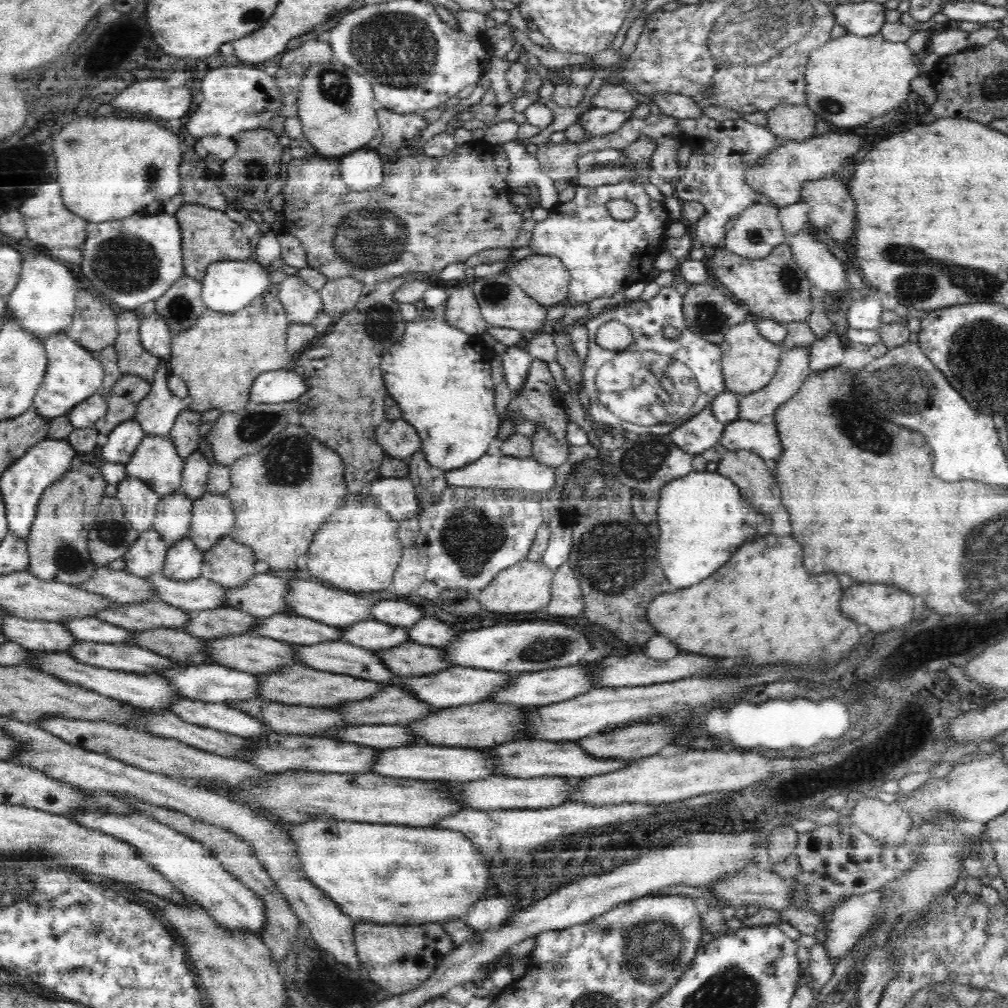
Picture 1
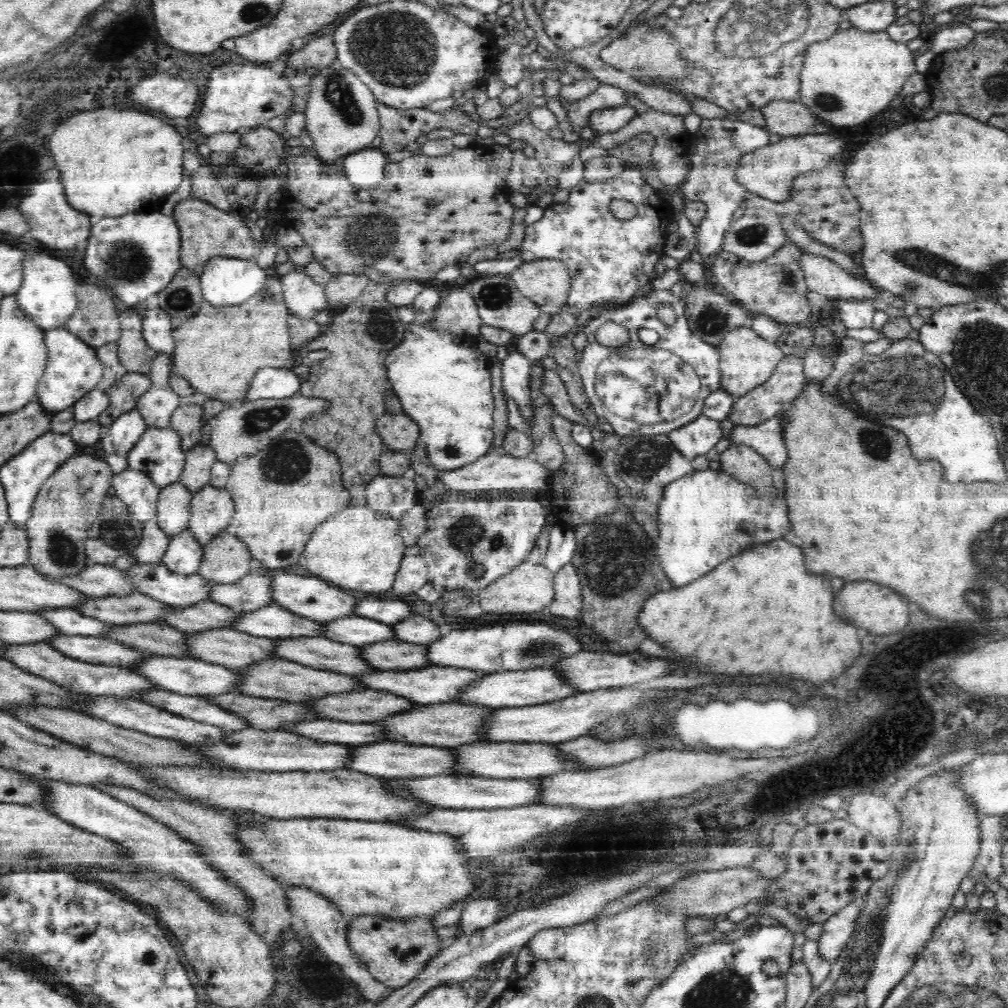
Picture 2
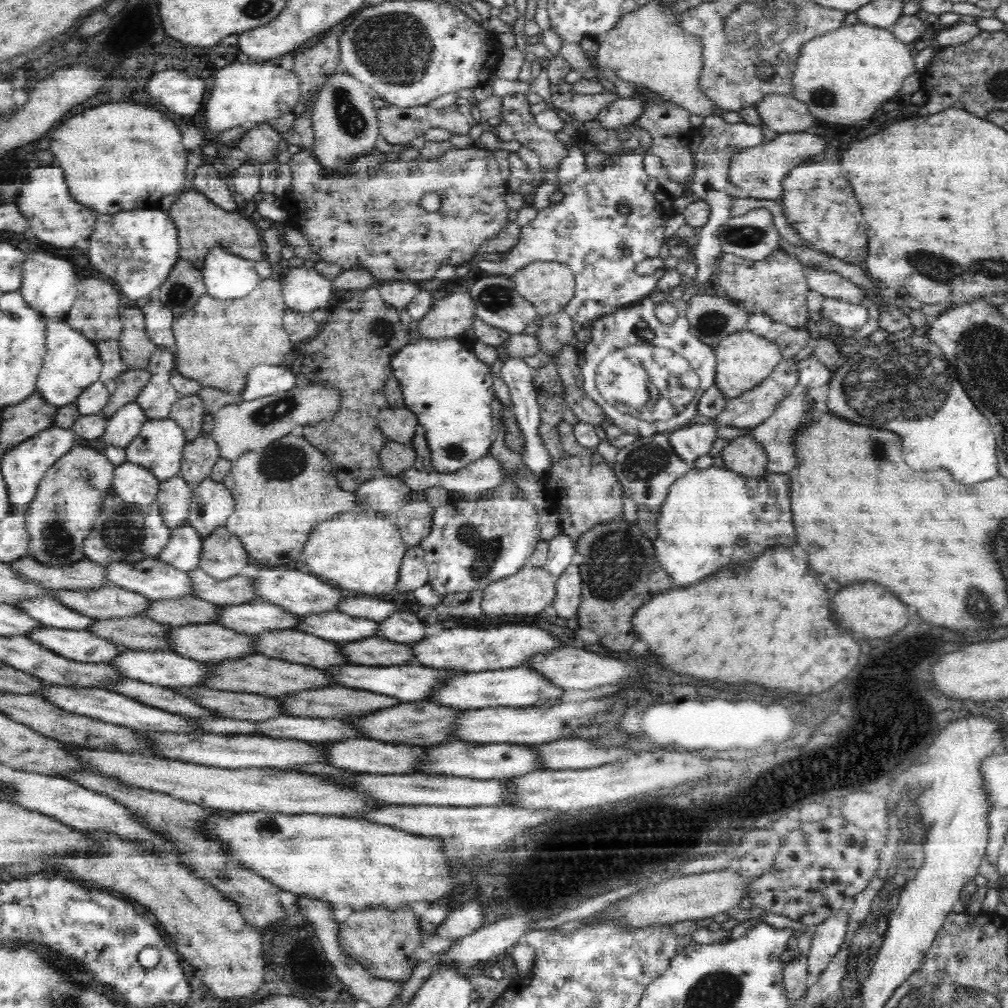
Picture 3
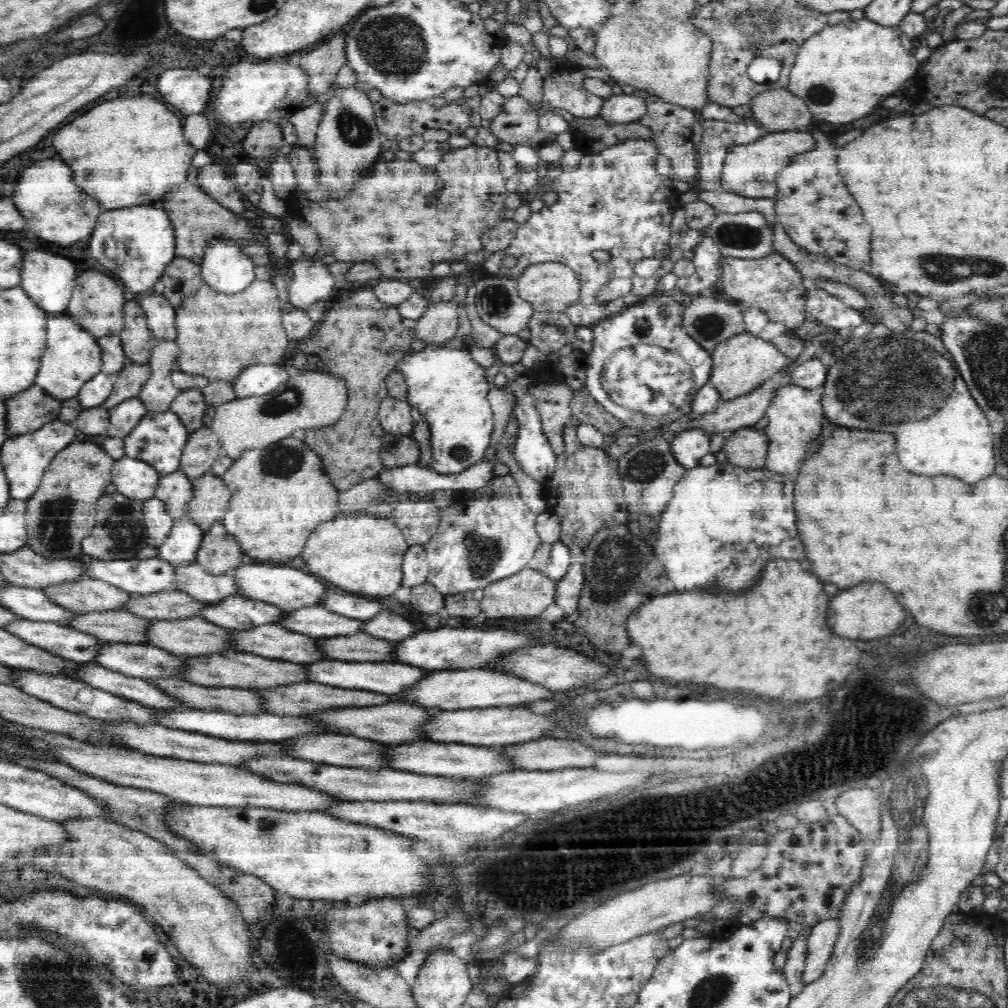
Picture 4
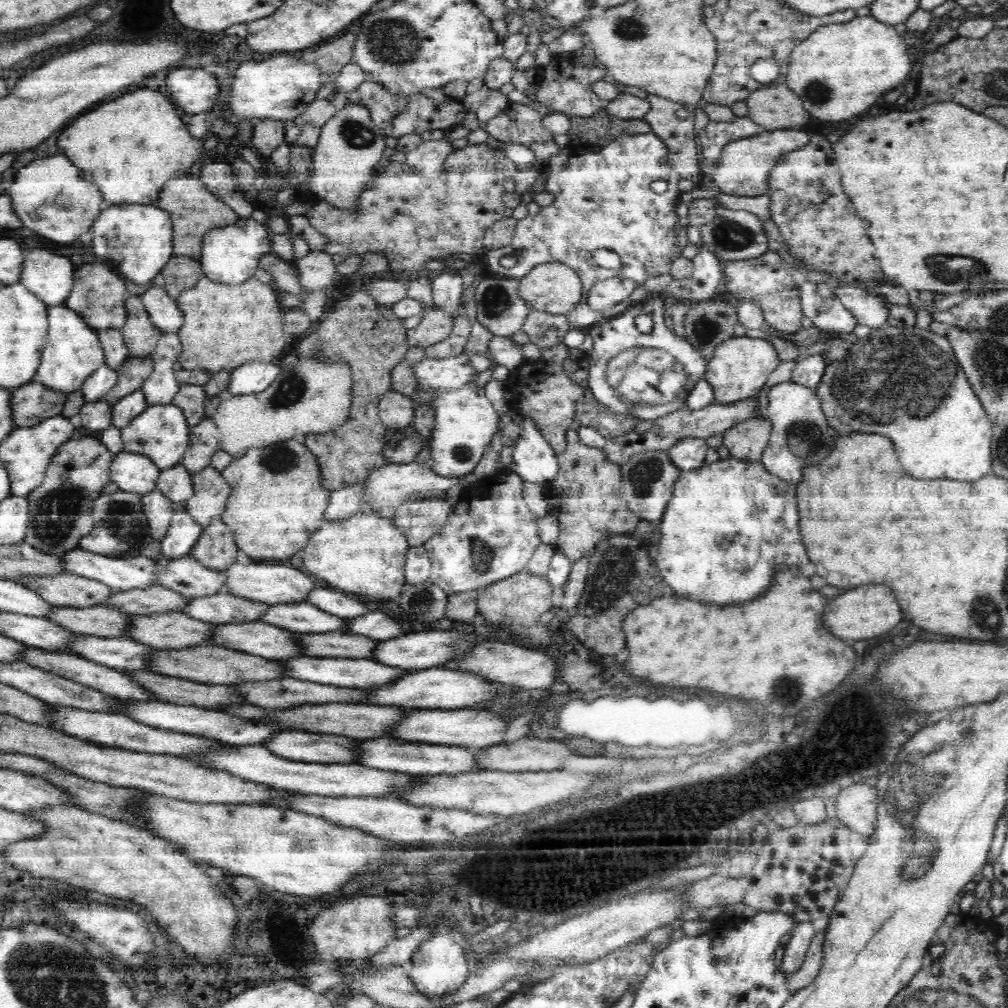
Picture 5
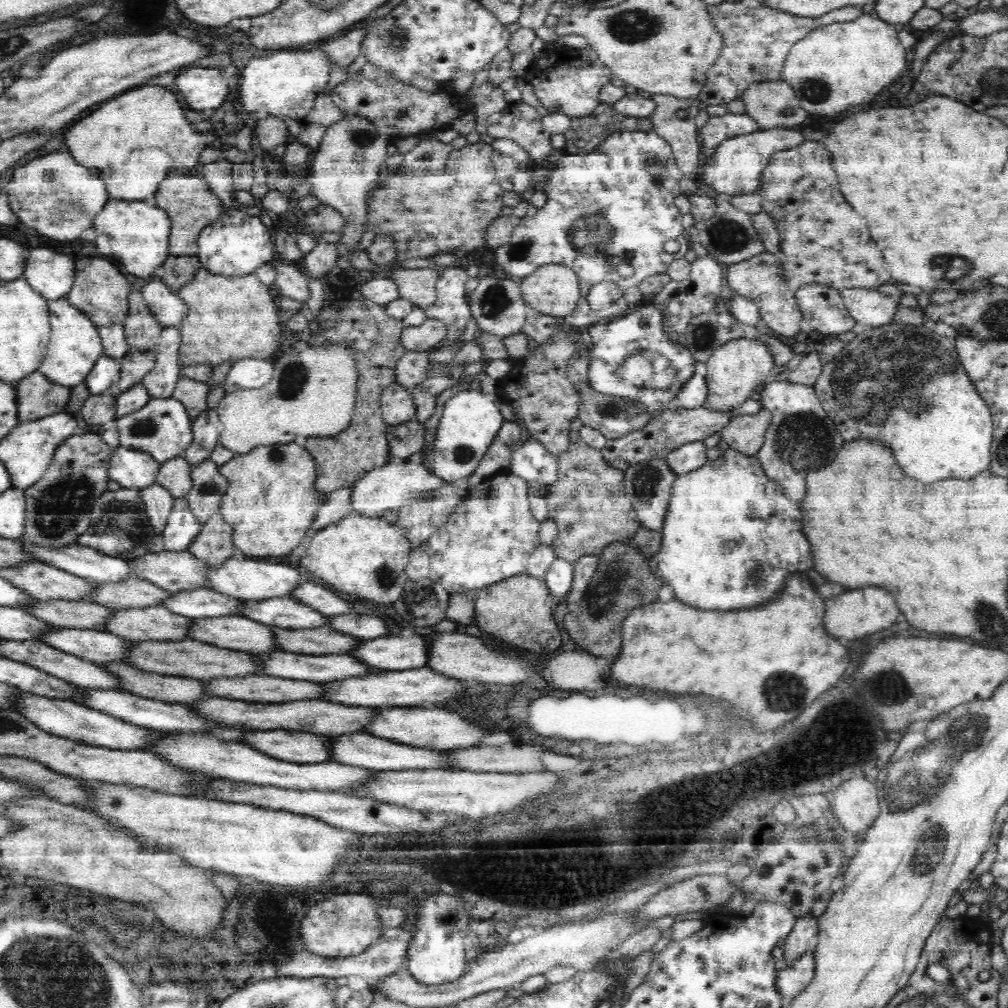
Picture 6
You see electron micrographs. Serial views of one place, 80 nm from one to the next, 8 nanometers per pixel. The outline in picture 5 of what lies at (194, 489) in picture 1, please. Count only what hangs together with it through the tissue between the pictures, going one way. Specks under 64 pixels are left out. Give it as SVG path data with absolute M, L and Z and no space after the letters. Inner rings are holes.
M204 418L191 427L189 447L181 458L181 465L194 475L210 466L212 456L220 449L221 432L212 418Z

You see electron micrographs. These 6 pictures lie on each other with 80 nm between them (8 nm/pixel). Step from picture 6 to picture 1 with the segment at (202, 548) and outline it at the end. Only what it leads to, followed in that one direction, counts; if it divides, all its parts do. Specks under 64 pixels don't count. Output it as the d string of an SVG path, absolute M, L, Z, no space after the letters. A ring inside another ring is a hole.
M223 537L210 550L204 552L201 576L227 588L244 586L256 575L254 564L258 561L249 546Z

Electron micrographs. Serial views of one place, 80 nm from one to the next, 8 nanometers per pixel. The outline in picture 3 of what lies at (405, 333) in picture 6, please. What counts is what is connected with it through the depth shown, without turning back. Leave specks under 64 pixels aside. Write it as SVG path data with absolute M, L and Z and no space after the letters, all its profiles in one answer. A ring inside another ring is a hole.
M456 291L435 301L433 308L419 320L417 331L430 339L462 338L466 330L472 329L475 307L469 291Z

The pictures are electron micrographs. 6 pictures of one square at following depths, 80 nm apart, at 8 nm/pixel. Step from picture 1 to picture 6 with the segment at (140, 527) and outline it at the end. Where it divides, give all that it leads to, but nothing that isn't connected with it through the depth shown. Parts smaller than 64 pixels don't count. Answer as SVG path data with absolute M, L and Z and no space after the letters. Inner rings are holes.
M118 446L110 457L108 475L110 479L118 482L121 488L142 489L156 483L160 466L161 464L148 452Z

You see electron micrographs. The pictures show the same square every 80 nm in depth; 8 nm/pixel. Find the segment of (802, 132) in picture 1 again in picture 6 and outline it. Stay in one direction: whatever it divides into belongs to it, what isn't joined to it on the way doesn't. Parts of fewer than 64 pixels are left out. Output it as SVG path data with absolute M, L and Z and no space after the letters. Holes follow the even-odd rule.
M782 80L755 82L744 90L741 100L745 113L757 121L760 129L791 129L808 118L794 90Z

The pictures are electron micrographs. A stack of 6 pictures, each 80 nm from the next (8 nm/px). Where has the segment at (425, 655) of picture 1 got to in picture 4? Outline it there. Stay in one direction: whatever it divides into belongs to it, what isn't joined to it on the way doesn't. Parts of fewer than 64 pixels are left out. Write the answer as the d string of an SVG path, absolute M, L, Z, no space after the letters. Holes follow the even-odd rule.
M356 634L356 636L340 636L338 638L316 639L318 646L324 648L324 652L330 658L336 660L356 660L356 662L386 662L391 658L386 658L386 654L391 654L394 644L386 640L378 640L374 636L366 634Z

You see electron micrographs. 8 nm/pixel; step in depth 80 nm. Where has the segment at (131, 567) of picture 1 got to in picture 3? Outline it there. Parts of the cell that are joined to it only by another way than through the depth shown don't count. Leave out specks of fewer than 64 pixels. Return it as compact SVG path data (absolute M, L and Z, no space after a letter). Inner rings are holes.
M151 505L149 514L144 517L145 538L141 545L142 554L145 558L159 558L160 552L172 536L172 531L162 519L160 506Z

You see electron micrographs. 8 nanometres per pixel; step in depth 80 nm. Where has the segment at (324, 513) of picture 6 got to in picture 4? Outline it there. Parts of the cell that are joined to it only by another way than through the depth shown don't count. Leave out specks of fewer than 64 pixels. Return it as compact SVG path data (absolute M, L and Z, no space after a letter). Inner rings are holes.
M377 477L355 484L344 492L339 492L339 514L367 512L370 506L385 504L389 509L395 508L397 500Z

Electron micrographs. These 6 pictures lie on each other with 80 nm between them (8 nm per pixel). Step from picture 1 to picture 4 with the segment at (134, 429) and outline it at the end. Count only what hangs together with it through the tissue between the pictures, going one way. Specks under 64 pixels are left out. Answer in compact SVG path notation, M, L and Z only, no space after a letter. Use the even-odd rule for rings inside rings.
M138 396L118 403L110 410L109 426L105 435L110 438L126 438L130 430L146 416L147 410Z

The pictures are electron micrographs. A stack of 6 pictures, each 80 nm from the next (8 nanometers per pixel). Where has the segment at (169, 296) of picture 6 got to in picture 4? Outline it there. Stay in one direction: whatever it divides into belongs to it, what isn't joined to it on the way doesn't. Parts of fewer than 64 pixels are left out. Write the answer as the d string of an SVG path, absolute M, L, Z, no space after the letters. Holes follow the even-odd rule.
M159 289L152 295L139 297L150 332L160 340L171 340L177 336L177 309L162 296Z

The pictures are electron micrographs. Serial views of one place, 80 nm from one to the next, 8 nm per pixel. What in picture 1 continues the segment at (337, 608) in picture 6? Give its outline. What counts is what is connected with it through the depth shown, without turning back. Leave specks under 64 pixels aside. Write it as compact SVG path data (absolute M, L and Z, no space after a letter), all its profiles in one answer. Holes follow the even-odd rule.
M404 598L380 600L370 608L370 614L376 620L395 627L411 626L426 616L424 609L410 604Z

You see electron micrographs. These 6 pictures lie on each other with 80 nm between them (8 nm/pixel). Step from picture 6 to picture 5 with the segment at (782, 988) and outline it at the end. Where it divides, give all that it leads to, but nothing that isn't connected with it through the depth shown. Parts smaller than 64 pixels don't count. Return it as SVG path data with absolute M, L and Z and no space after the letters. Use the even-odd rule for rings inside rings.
M826 929L820 930L815 934L806 951L804 964L802 964L800 970L796 974L792 974L792 976L787 976L786 974L787 984L792 994L802 990L802 988L806 988L818 976L820 968L822 968L824 934L826 934Z

